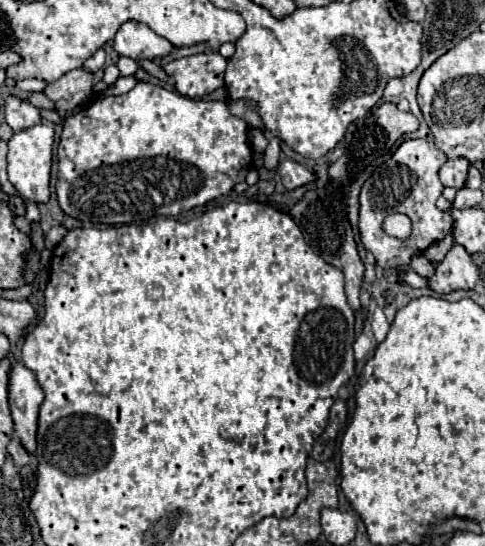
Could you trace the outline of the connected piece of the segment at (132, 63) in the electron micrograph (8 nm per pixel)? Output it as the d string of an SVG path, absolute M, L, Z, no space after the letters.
M119 57L119 61L117 61L117 67L119 67L119 71L121 71L121 75L133 75L135 71L137 71L137 61L135 59L131 59L131 57Z

